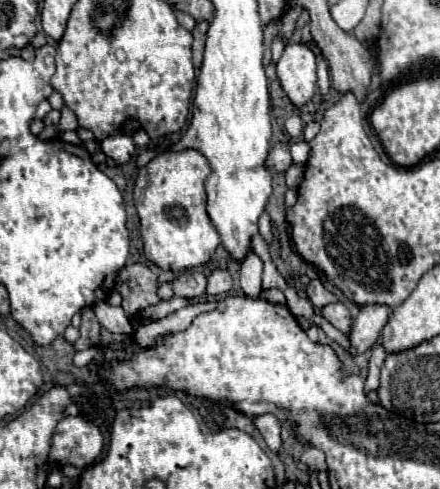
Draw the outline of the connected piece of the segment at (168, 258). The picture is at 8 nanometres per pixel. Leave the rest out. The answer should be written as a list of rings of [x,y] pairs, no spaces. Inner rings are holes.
[[[197,150],[163,152],[147,166],[139,168],[133,198],[141,220],[139,230],[143,236],[143,250],[147,260],[157,264],[161,270],[179,272],[201,266],[209,262],[221,242],[205,210],[203,182],[209,172],[211,168],[207,158]]]

